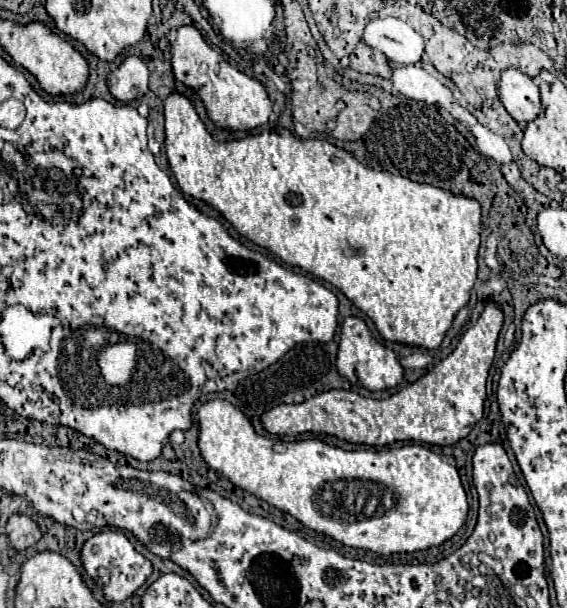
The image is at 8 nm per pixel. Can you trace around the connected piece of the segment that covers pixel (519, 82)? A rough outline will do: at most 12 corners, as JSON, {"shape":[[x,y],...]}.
{"shape":[[515,68],[501,74],[499,98],[517,122],[541,112],[537,84]]}

